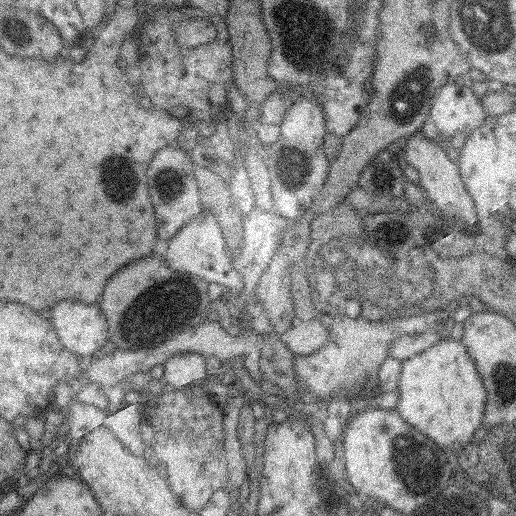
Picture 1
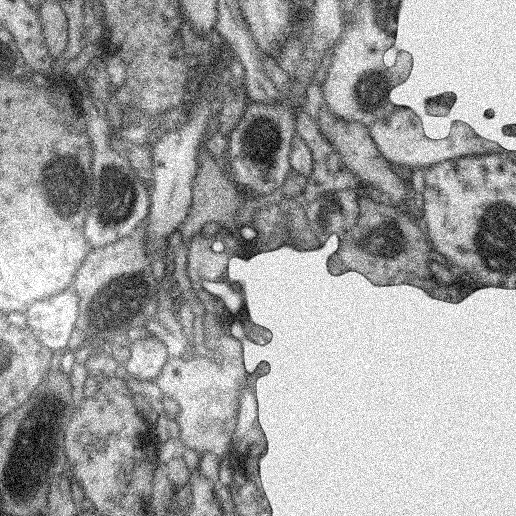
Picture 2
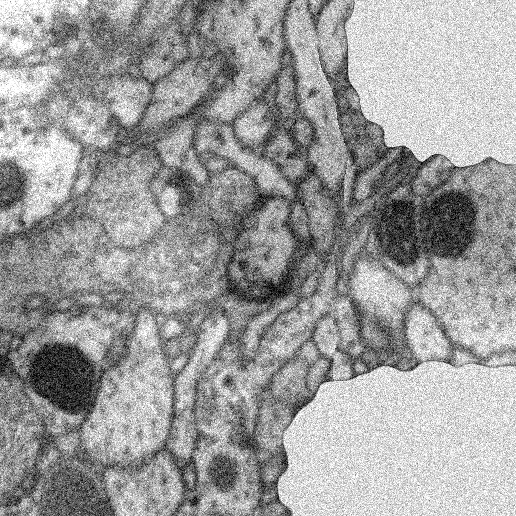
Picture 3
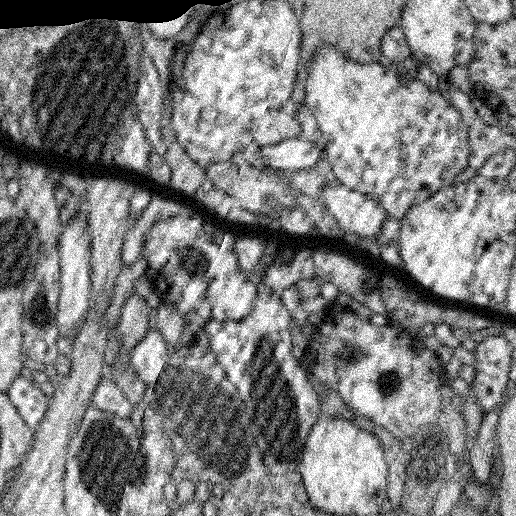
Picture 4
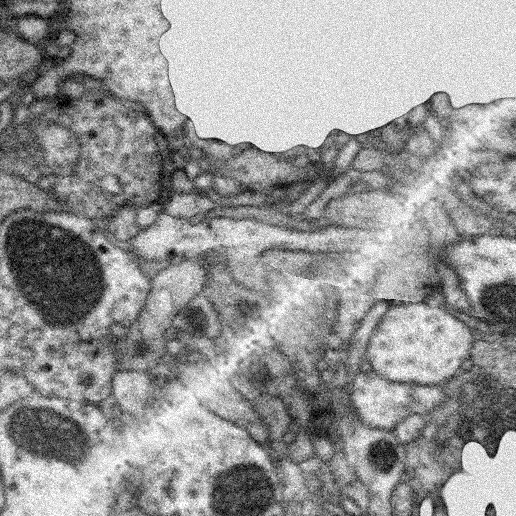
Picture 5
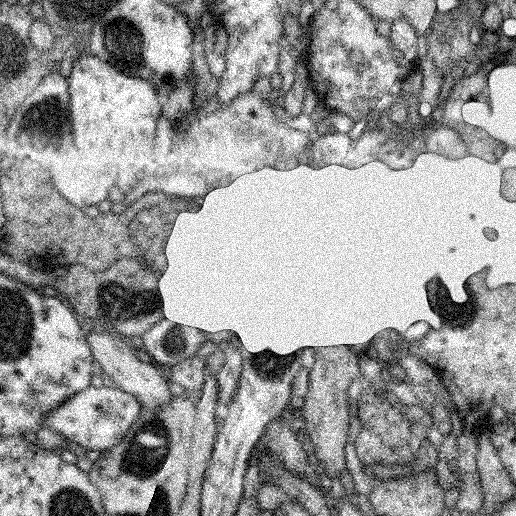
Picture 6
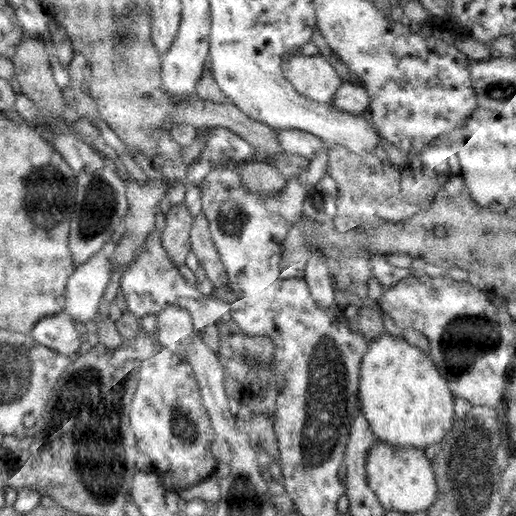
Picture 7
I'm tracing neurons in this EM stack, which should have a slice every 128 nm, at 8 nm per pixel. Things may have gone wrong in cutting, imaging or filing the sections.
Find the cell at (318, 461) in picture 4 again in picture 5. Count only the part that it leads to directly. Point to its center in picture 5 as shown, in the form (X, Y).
(421, 343)

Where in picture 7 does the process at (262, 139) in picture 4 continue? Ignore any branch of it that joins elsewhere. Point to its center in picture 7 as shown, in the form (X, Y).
(314, 77)

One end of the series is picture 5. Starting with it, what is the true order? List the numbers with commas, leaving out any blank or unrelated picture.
5, 1, 6, 2, 3, 7, 4

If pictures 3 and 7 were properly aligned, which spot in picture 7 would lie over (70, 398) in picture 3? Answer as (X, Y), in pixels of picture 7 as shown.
(466, 365)

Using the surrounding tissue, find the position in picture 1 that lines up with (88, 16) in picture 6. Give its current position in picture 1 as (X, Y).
(450, 499)

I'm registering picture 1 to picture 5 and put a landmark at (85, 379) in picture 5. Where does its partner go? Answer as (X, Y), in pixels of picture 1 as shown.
(432, 54)

